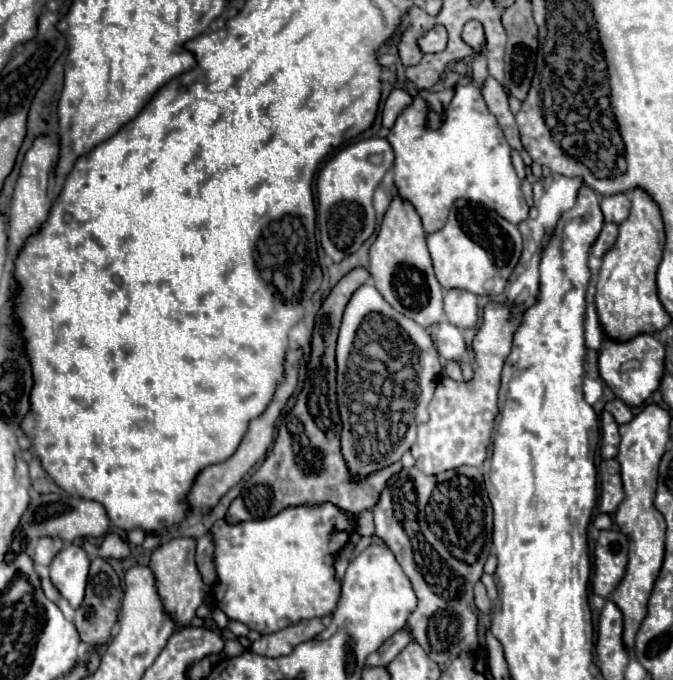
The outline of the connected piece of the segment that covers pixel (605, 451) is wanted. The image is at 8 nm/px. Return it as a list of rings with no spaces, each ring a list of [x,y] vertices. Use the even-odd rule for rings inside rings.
[[[604,412],[602,414],[602,448],[600,448],[602,458],[614,458],[618,452],[618,444],[620,444],[618,424],[610,412]]]

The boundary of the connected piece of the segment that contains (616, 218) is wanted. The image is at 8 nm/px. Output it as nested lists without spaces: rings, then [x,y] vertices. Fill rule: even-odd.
[[[614,194],[614,196],[606,196],[602,200],[602,212],[604,212],[604,220],[606,222],[614,222],[620,224],[628,218],[630,214],[630,200],[626,194]]]

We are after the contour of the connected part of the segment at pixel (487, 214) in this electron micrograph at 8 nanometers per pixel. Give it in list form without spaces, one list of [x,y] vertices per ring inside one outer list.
[[[456,200],[446,226],[440,232],[428,234],[426,240],[440,286],[446,290],[468,290],[478,296],[502,294],[522,254],[522,236],[518,228],[482,204],[468,200]]]

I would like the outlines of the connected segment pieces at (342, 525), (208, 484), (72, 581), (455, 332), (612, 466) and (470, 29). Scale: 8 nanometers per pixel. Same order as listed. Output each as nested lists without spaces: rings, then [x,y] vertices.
[[[320,502],[320,504],[300,504],[300,506],[290,506],[290,508],[284,508],[282,512],[278,512],[276,516],[272,518],[266,518],[266,520],[252,520],[252,522],[240,522],[240,524],[228,524],[226,520],[218,520],[214,522],[214,526],[210,528],[210,534],[212,534],[212,542],[214,542],[214,568],[216,568],[216,584],[212,586],[212,594],[214,594],[214,602],[216,606],[232,620],[238,620],[242,624],[246,624],[250,630],[256,630],[260,634],[272,634],[272,632],[278,632],[286,626],[292,626],[292,624],[298,624],[300,620],[310,620],[310,618],[322,618],[322,616],[328,616],[332,614],[332,610],[336,608],[338,600],[340,600],[340,580],[336,578],[336,570],[334,570],[334,564],[332,560],[336,558],[336,554],[342,550],[342,546],[350,540],[354,532],[354,514],[334,506],[332,502]]]
[[[288,350],[288,354],[286,354],[286,364],[284,364],[284,366],[286,366],[286,378],[284,378],[284,382],[276,388],[276,394],[274,394],[272,402],[268,404],[266,412],[250,422],[250,428],[248,428],[248,432],[246,432],[244,440],[240,442],[238,450],[236,450],[226,462],[208,466],[208,468],[204,468],[204,470],[198,474],[198,478],[196,478],[196,482],[194,482],[192,490],[190,490],[190,496],[188,496],[188,502],[190,502],[190,506],[192,506],[192,512],[210,510],[232,486],[236,486],[236,484],[242,480],[242,476],[258,462],[258,458],[264,458],[264,454],[266,454],[266,450],[268,450],[268,446],[272,444],[272,438],[274,438],[274,424],[276,424],[282,408],[286,406],[288,398],[294,394],[294,390],[296,390],[296,386],[298,386],[298,364],[300,364],[300,358],[302,358],[302,350]]]
[[[80,546],[62,548],[50,564],[50,580],[58,594],[70,602],[72,608],[78,608],[84,598],[86,578],[88,578],[90,558]]]
[[[440,322],[438,324],[438,334],[436,334],[436,344],[438,344],[438,352],[444,360],[454,360],[454,362],[462,362],[464,354],[466,354],[466,342],[462,332],[448,322]]]
[[[610,460],[608,466],[606,462],[602,462],[602,470],[600,470],[600,482],[602,482],[602,496],[600,496],[600,512],[612,514],[620,502],[624,500],[624,488],[622,488],[622,480],[620,474],[610,474],[608,470],[618,470],[616,460]]]
[[[470,20],[466,26],[464,26],[464,32],[462,32],[462,40],[472,46],[474,54],[478,54],[482,50],[482,46],[486,44],[486,36],[484,36],[484,28],[478,20]]]

